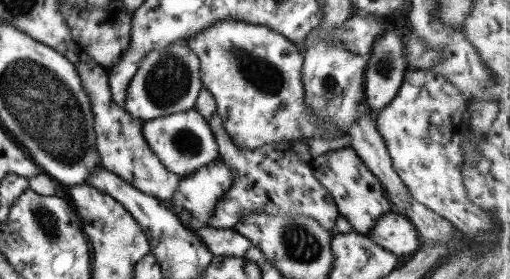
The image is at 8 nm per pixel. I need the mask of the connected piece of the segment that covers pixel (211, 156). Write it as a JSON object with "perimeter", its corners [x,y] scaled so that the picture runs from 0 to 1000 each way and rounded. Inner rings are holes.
{"perimeter":[[[380,391],[282,434],[278,480],[325,606],[355,634],[431,570],[429,523],[410,437]]]}

